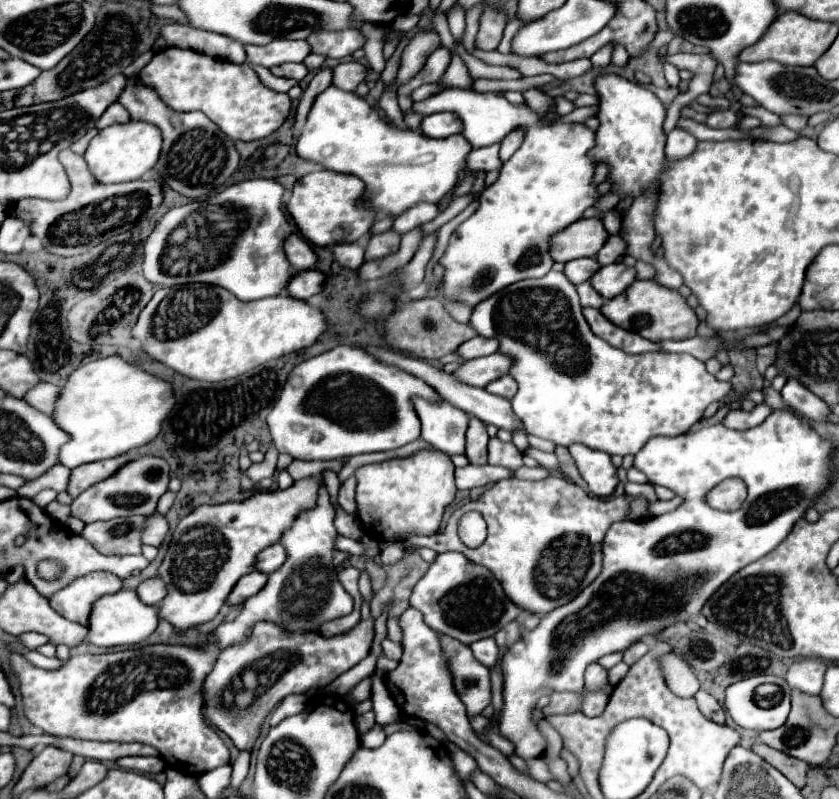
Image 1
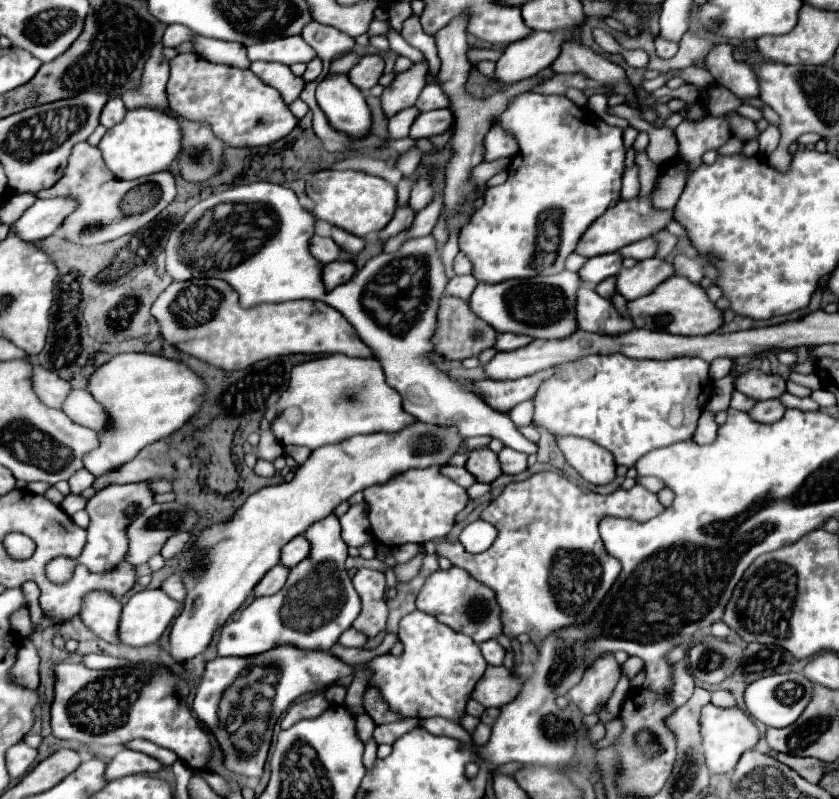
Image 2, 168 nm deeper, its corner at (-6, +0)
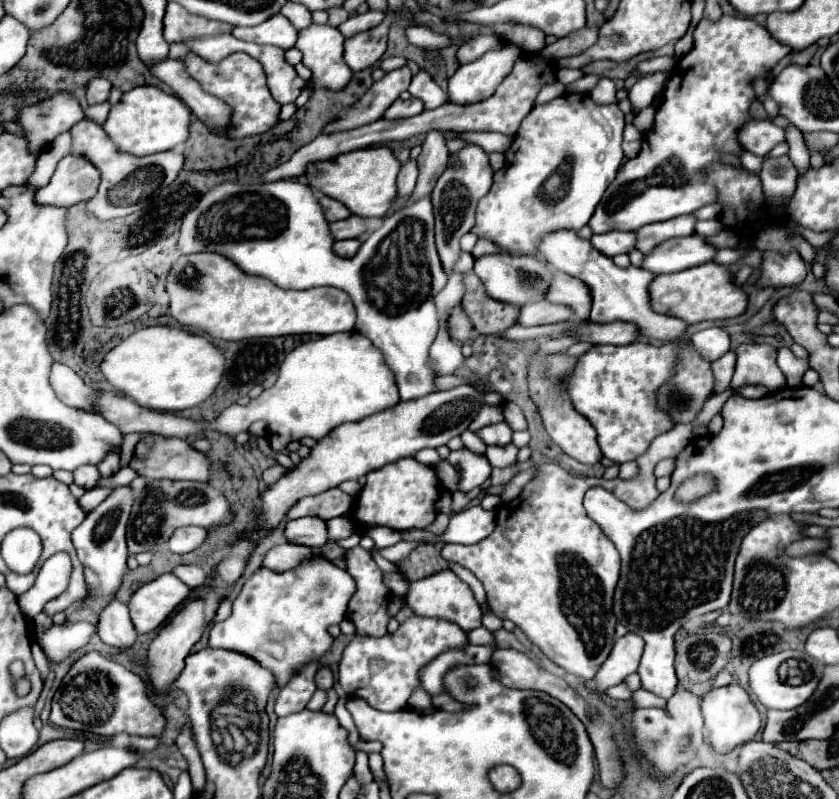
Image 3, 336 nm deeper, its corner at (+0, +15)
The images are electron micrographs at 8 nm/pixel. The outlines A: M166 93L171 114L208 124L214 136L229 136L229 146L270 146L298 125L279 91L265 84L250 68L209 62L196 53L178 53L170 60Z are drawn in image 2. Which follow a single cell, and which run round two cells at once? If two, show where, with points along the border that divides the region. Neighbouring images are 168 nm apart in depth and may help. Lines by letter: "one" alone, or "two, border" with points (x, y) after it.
A: one

